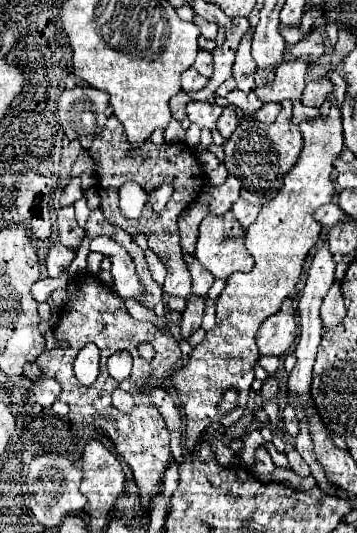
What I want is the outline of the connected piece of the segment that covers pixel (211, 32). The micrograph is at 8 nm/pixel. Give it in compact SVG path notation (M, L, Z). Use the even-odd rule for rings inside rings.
M195 16L195 18L193 18L193 22L199 26L199 30L201 30L201 34L203 34L205 38L215 40L215 36L217 36L217 24L207 22L207 20L205 20L205 18L201 18L201 16Z

